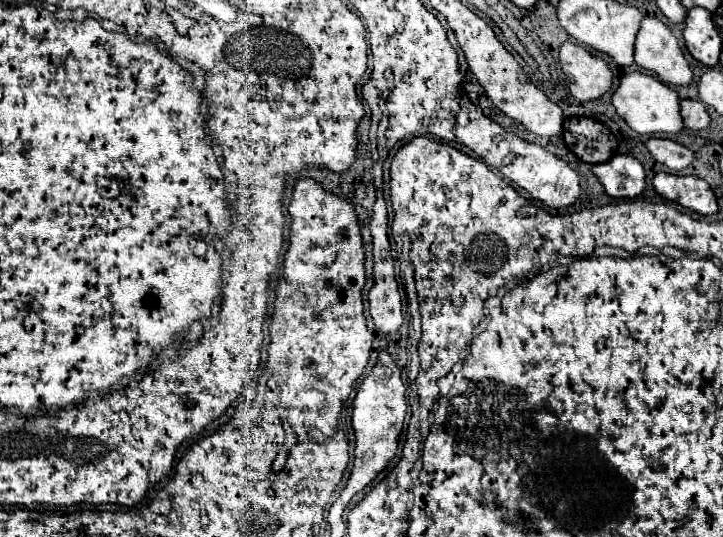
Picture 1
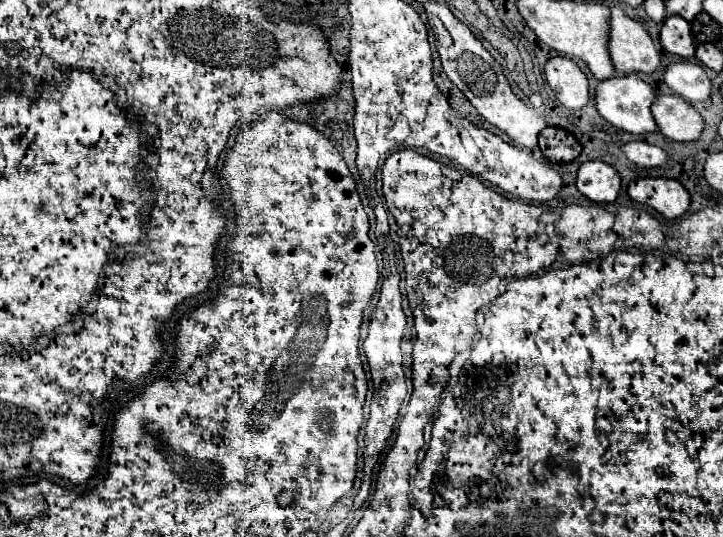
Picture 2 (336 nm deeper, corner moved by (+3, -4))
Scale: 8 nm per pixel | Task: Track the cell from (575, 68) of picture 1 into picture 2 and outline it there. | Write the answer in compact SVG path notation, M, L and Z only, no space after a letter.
M567 56L549 58L545 78L555 92L555 98L571 110L583 108L589 102L589 82L581 68Z

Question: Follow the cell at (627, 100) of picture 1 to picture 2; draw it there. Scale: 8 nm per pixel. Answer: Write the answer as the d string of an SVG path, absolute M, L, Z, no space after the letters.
M637 74L627 76L613 76L609 80L603 80L595 88L595 106L597 112L611 122L615 128L625 130L629 134L647 134L655 132L655 118L651 114L651 104L655 100L655 90L643 82Z

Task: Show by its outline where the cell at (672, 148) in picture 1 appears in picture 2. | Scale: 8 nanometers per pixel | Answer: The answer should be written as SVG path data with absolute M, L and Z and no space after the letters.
M627 142L623 146L623 154L627 156L627 160L641 168L655 168L667 162L667 154L661 148L651 146L647 142Z

